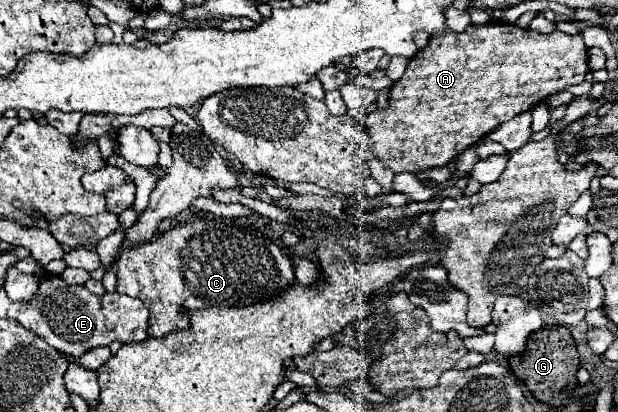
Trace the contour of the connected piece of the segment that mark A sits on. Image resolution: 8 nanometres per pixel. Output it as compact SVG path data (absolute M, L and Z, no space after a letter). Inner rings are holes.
M506 22L470 24L460 34L452 30L440 32L440 36L430 36L428 46L416 52L408 62L404 76L390 90L390 104L384 110L368 114L366 128L370 134L370 150L394 174L410 172L420 176L434 166L446 166L468 146L490 134L502 122L512 120L516 114L532 110L548 96L558 94L572 84L582 84L588 70L582 34L564 34L560 30L540 34Z

